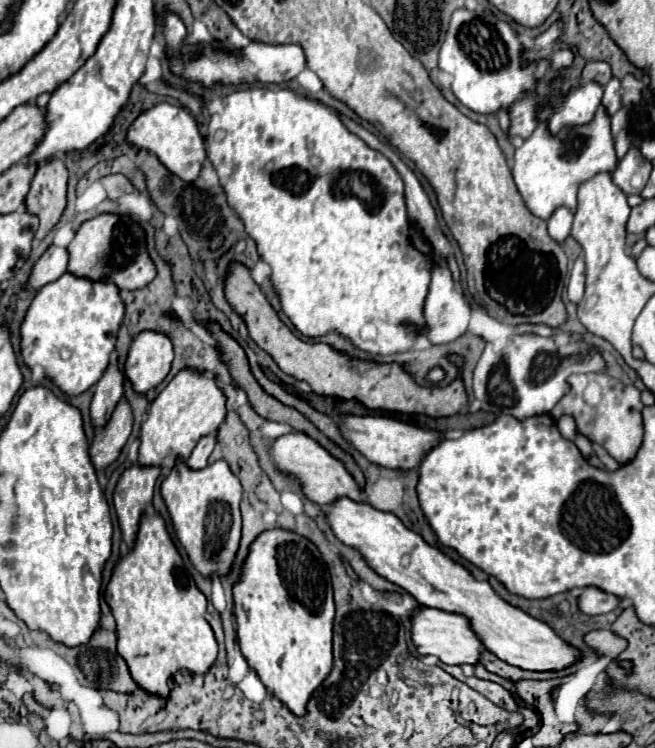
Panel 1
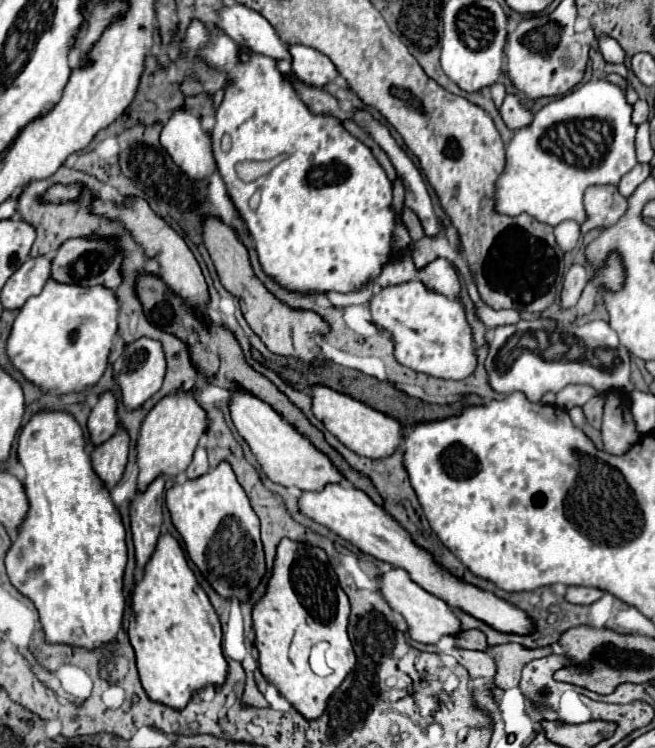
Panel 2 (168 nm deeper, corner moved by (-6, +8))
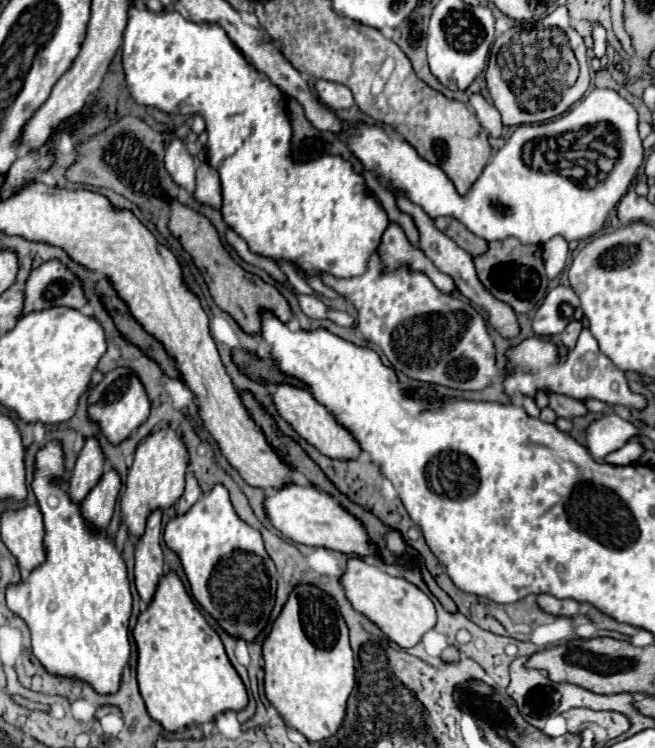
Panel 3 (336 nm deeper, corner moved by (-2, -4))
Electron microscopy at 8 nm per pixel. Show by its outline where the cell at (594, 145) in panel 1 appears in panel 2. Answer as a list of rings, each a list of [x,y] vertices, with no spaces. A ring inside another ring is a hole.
[[[590,80],[570,94],[540,108],[532,122],[516,130],[514,138],[506,146],[504,172],[494,184],[494,210],[504,216],[530,214],[538,222],[556,226],[564,220],[576,220],[582,224],[586,220],[586,210],[582,204],[584,190],[594,184],[618,186],[620,178],[636,166],[634,154],[634,134],[636,124],[632,122],[632,104],[628,104],[626,94],[620,86],[610,80]]]

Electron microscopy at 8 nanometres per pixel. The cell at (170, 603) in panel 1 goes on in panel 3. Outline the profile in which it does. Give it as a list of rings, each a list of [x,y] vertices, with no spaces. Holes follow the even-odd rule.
[[[168,570],[160,578],[148,610],[140,612],[136,620],[132,636],[138,650],[136,678],[140,694],[148,714],[160,722],[164,730],[176,732],[190,722],[210,722],[220,712],[242,710],[248,704],[246,688],[232,668],[220,636],[186,594],[174,570]],[[206,636],[210,636],[212,642],[204,642]]]

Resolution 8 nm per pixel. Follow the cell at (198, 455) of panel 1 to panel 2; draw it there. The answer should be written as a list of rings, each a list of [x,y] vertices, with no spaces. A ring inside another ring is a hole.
[[[200,444],[198,448],[196,448],[196,452],[194,452],[194,460],[192,460],[192,464],[188,466],[188,470],[186,470],[186,478],[198,478],[198,476],[204,476],[208,472],[208,458],[206,458],[206,450],[204,450],[204,446]]]

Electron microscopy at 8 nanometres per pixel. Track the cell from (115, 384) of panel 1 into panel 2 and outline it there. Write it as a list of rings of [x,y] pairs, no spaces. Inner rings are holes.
[[[106,392],[98,398],[88,418],[88,432],[90,432],[92,446],[100,446],[102,442],[106,442],[110,436],[114,436],[116,428],[118,428],[116,398],[114,394]]]

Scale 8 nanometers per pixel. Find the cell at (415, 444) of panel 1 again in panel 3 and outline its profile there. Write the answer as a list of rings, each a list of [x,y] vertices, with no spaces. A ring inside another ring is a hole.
[[[280,384],[274,392],[274,404],[280,412],[280,416],[304,438],[308,440],[312,446],[316,446],[324,456],[330,456],[334,460],[356,460],[362,454],[362,448],[358,444],[358,440],[354,438],[354,434],[342,426],[336,416],[324,406],[320,404],[308,390],[290,386],[290,384]]]

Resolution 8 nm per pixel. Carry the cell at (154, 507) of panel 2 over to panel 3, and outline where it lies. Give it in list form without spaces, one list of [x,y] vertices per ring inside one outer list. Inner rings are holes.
[[[156,508],[146,520],[146,530],[138,538],[136,544],[136,590],[140,598],[148,604],[154,596],[156,584],[164,574],[164,556],[160,548],[160,534],[162,534],[162,510]]]

